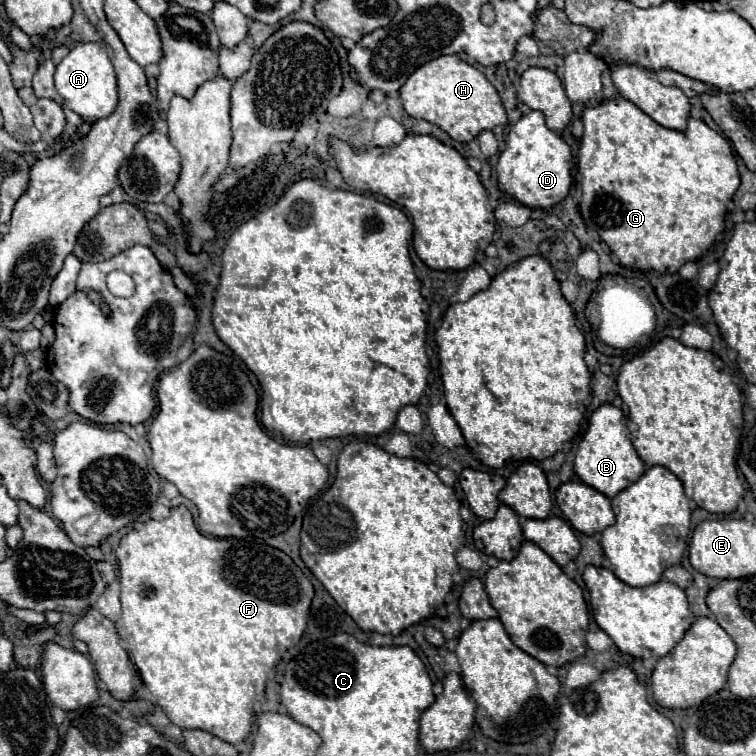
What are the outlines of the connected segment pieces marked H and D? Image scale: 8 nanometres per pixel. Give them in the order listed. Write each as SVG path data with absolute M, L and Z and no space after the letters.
M440 56L420 66L400 88L400 100L404 110L412 118L422 118L440 126L450 138L458 142L470 142L484 130L494 130L502 122L506 124L506 112L502 120L502 102L496 88L474 66L460 60L460 56Z
M532 110L526 116L522 116L508 132L506 150L500 154L500 160L496 164L498 188L500 188L500 192L512 196L514 200L518 200L520 204L524 204L528 208L550 208L568 196L573 185L571 170L574 166L574 157L570 146L556 132L546 128L542 112Z

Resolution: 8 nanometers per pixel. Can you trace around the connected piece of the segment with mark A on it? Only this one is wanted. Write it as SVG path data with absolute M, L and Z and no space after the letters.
M94 42L76 44L68 56L62 58L62 62L56 66L54 74L56 90L62 98L62 104L70 110L74 110L82 120L94 122L100 118L110 116L116 110L118 94L116 94L116 74L112 68L112 62L106 54L106 48Z

